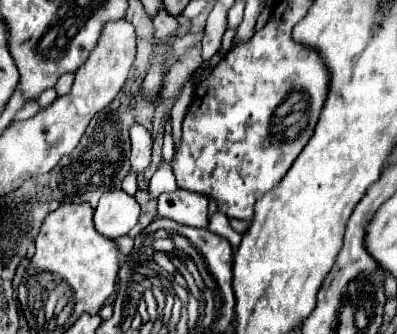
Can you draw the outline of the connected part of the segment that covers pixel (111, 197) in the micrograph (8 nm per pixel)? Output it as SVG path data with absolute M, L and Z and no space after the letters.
M123 189L107 191L95 207L95 229L107 237L117 239L127 235L139 219L139 203Z

